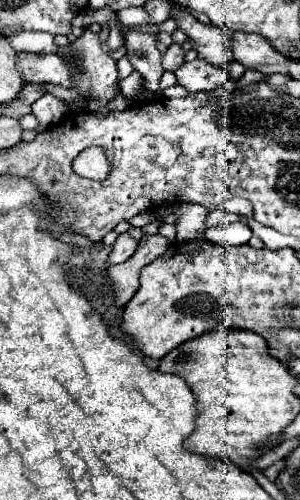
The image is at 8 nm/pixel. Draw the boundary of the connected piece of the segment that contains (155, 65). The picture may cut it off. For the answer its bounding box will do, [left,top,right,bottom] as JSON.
[127,31,163,93]

